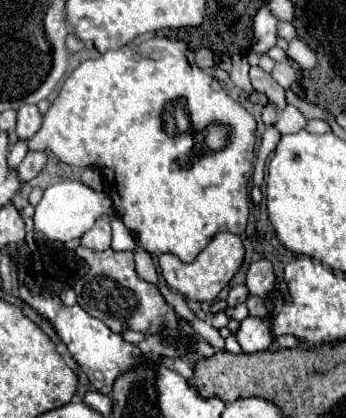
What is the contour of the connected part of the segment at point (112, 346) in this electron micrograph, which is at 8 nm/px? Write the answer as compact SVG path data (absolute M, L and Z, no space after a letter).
M19 286L21 298L37 310L37 314L41 318L47 318L51 322L51 326L55 328L57 336L61 338L61 342L69 348L71 356L75 358L75 362L81 366L81 370L85 372L85 376L89 378L89 382L103 394L111 392L113 380L119 376L119 372L131 368L131 364L135 364L135 356L139 354L139 350L125 342L121 338L121 334L111 332L99 318L89 316L79 304L73 304L69 308L63 306L61 298L57 296L49 296L49 294L41 294L41 296L33 296L25 286Z

